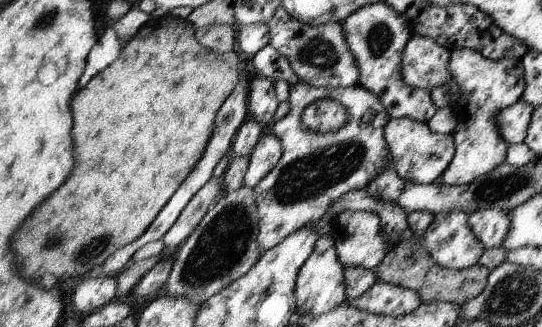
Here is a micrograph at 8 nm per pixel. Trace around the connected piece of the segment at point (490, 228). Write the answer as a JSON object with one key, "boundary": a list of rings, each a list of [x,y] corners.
{"boundary":[[[479,209],[468,216],[468,225],[473,234],[483,243],[484,248],[502,246],[505,235],[511,228],[511,216],[497,209]]]}

